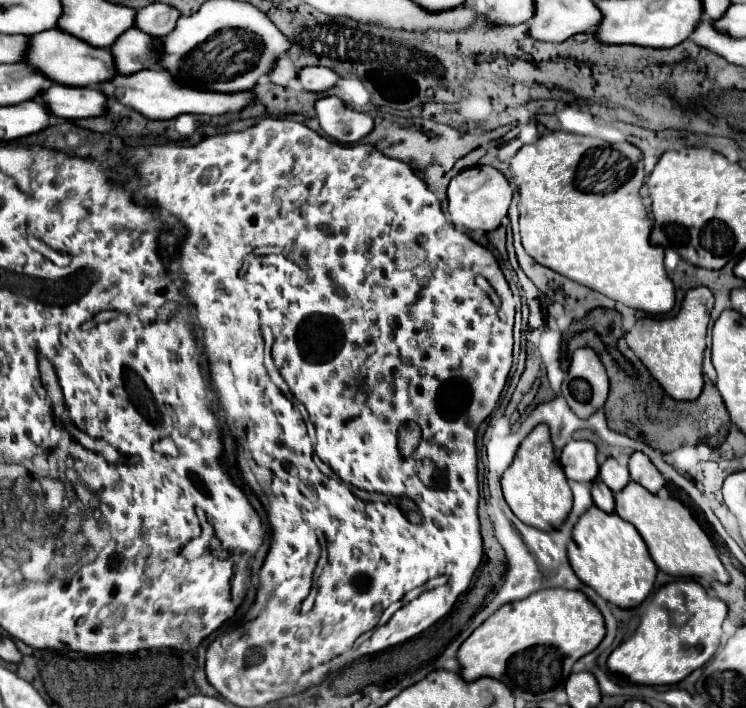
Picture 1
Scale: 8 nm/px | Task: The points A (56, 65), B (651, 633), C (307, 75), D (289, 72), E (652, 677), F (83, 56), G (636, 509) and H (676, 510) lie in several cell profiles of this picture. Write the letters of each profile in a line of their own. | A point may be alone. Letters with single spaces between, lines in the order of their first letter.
A F
B E
C
D
G H

